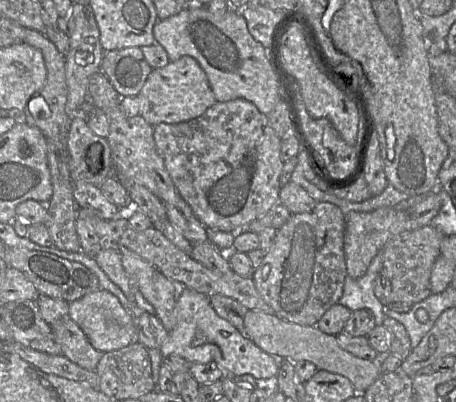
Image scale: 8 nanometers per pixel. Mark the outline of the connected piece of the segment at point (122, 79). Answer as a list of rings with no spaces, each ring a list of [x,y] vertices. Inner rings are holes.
[[[131,47],[105,52],[99,72],[105,75],[115,91],[121,98],[124,98],[138,96],[152,70],[146,62],[141,49]]]

